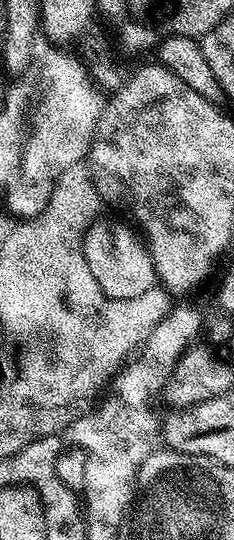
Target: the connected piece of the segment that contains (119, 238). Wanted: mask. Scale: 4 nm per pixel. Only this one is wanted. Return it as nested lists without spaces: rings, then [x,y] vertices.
[[[96,219],[84,236],[86,266],[90,266],[94,282],[98,282],[98,286],[108,299],[142,298],[142,294],[146,294],[158,284],[154,262],[148,253],[148,245],[138,235],[135,227],[127,228],[123,224],[125,223],[123,219],[120,219],[121,221],[104,219]]]

